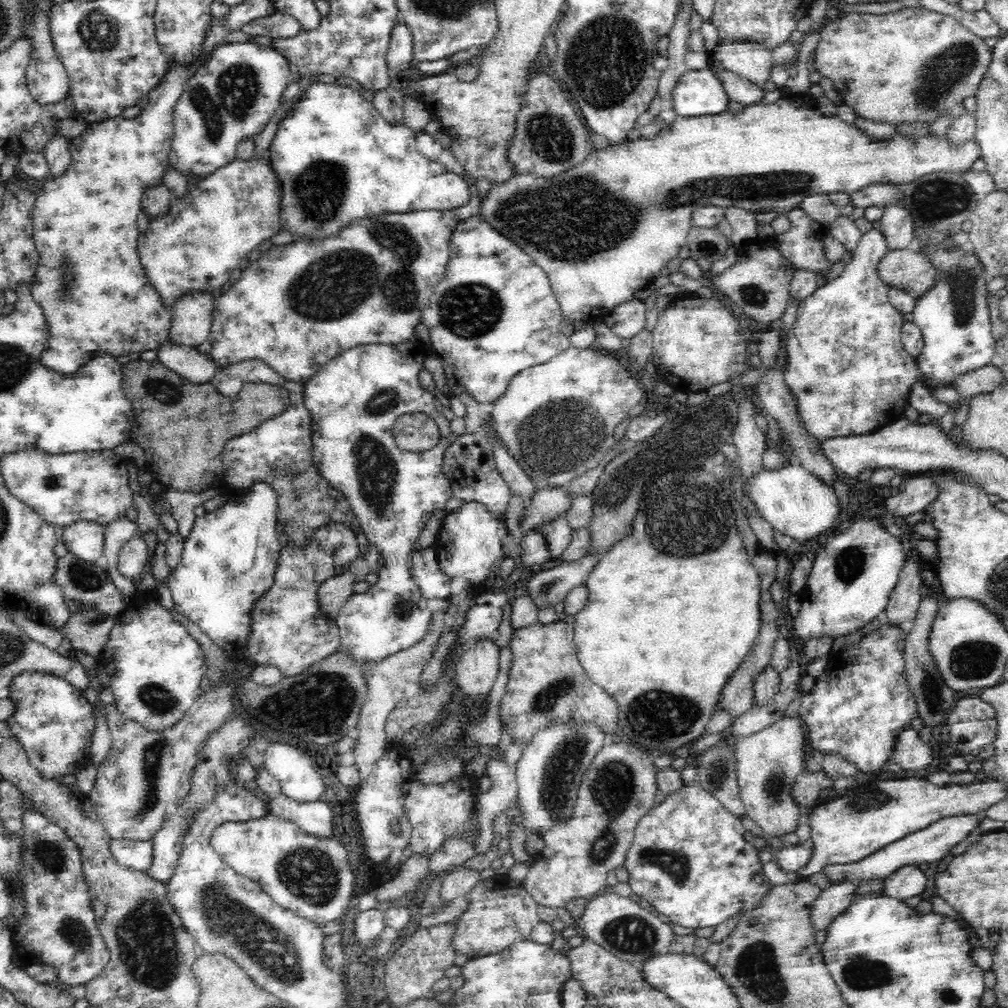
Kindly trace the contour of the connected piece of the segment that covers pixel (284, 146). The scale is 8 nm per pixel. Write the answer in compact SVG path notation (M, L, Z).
M312 81L301 95L296 95L294 105L290 114L280 120L276 136L272 139L272 145L269 148L270 160L272 162L272 171L276 172L276 177L280 180L280 186L283 190L282 202L280 202L281 230L296 234L298 238L328 238L328 235L338 234L344 230L344 226L350 226L352 222L360 222L362 218L370 218L373 215L384 215L389 213L408 213L420 210L452 210L464 206L470 198L469 186L466 180L458 174L446 170L438 162L424 157L417 150L416 131L400 124L390 124L386 122L378 113L374 105L364 99L360 91L356 91L348 86L338 85L336 82L324 83L322 81Z

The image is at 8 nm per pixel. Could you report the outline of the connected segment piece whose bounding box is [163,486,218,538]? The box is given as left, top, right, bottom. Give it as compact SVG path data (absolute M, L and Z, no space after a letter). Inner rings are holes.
M165 486L163 497L170 503L171 514L178 523L180 536L186 538L190 534L194 521L198 518L194 514L194 508L217 495L217 491L212 488L199 493L185 493Z

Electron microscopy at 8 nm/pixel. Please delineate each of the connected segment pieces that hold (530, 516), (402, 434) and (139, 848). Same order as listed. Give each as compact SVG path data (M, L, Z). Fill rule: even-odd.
M567 486L546 487L532 496L532 502L524 508L521 516L522 532L535 530L545 522L552 522L563 515L572 506L572 494Z
M421 413L400 416L393 424L392 434L400 450L408 452L430 450L441 437L437 423Z
M112 839L110 851L122 865L136 871L146 871L152 864L152 841L132 841L129 839Z

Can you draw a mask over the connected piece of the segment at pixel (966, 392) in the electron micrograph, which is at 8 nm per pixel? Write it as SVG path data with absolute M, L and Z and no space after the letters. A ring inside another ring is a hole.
M988 364L978 370L960 374L952 382L952 386L960 393L963 401L967 401L970 397L988 394L989 391L1000 386L1003 379L1004 373L1000 372L998 367Z

